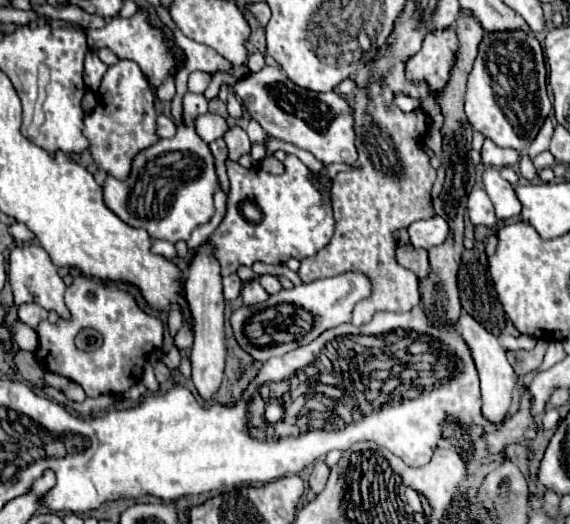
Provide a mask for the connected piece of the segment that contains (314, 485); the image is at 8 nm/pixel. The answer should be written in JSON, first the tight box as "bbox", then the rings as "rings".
{"bbox":[309,460,329,494],"rings":[[[319,460],[319,462],[313,466],[313,472],[311,472],[311,476],[309,476],[309,486],[311,486],[311,490],[313,490],[315,494],[319,494],[319,492],[323,490],[323,486],[325,486],[327,478],[329,478],[329,466],[327,466],[323,460]]]}

